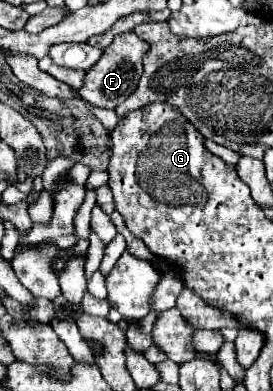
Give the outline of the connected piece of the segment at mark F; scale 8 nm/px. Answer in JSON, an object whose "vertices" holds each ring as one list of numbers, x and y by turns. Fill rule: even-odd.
{"vertices":[[135,33,115,35,111,45,107,45,107,49,103,49,101,59,91,69,87,69,83,87,77,91,77,95,95,107,115,109,135,91,135,85,139,83,139,77,143,73,141,59,147,49,149,49,149,45,143,39,139,39]]}

